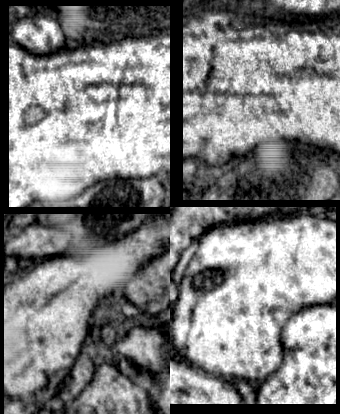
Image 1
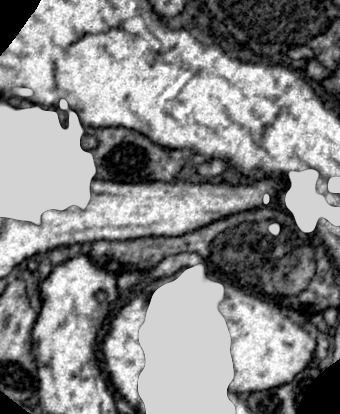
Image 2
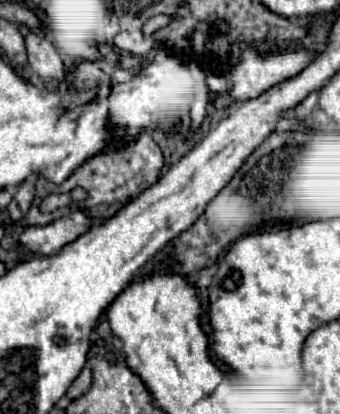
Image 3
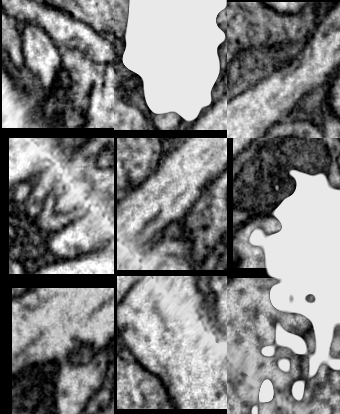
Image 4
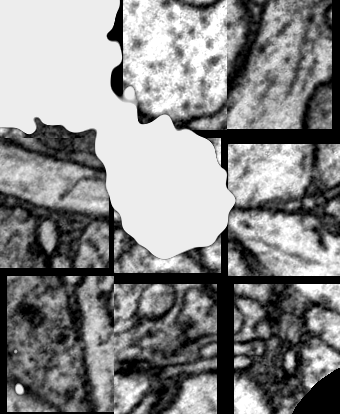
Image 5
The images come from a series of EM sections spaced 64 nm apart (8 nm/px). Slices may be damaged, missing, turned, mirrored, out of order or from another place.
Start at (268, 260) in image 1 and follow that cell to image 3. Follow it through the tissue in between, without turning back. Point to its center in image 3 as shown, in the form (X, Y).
(287, 284)

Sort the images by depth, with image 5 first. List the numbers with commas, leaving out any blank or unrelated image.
5, 4, 3, 2, 1

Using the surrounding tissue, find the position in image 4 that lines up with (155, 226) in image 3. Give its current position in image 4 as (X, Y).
(152, 214)

